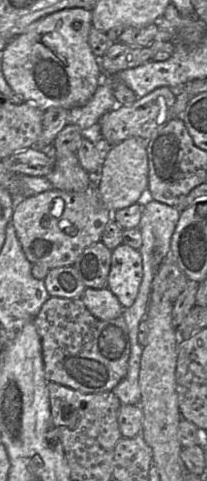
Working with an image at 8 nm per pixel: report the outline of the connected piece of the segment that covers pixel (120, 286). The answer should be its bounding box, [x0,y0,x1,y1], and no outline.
[108,243,143,309]

